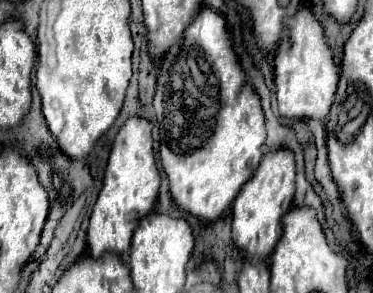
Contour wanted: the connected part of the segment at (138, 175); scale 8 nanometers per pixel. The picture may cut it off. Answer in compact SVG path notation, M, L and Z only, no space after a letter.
M128 118L128 122L118 132L112 154L104 174L104 186L92 208L88 224L88 250L92 258L104 254L126 254L130 250L130 240L136 224L154 210L160 188L160 172L156 168L152 150L152 124L144 118Z

